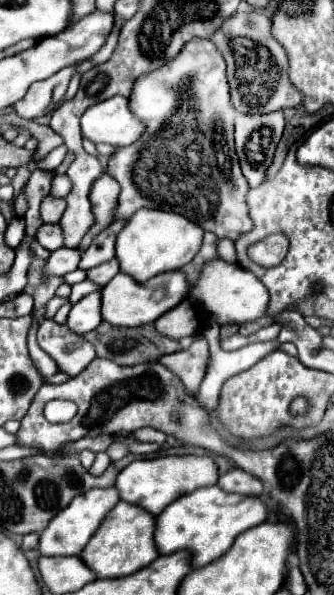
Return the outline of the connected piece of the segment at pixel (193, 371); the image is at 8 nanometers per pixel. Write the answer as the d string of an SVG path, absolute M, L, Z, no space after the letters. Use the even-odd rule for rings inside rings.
M199 335L191 343L189 349L173 353L173 355L165 355L159 361L165 367L169 367L171 371L175 371L185 385L185 393L195 397L197 387L201 385L201 381L205 377L205 369L207 369L207 361L209 361L209 345L203 339L203 335Z

